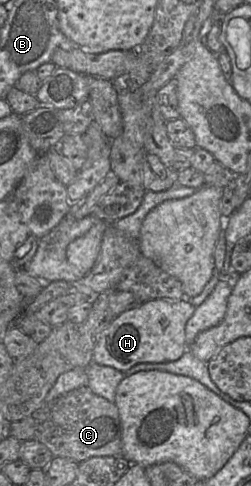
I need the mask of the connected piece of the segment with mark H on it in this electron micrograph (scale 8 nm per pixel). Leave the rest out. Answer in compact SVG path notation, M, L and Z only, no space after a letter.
M187 297L155 299L116 316L99 334L93 363L126 372L139 363L163 363L178 360L187 351L185 327L196 307Z

